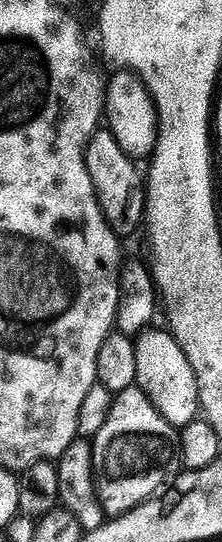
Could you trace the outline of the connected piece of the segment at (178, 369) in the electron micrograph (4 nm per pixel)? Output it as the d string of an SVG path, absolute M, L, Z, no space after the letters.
M154 328L137 334L134 341L137 384L164 420L180 431L188 423L199 420L202 400L198 394L198 380L192 371L192 363L188 363L188 355L184 355L173 333L165 328Z

